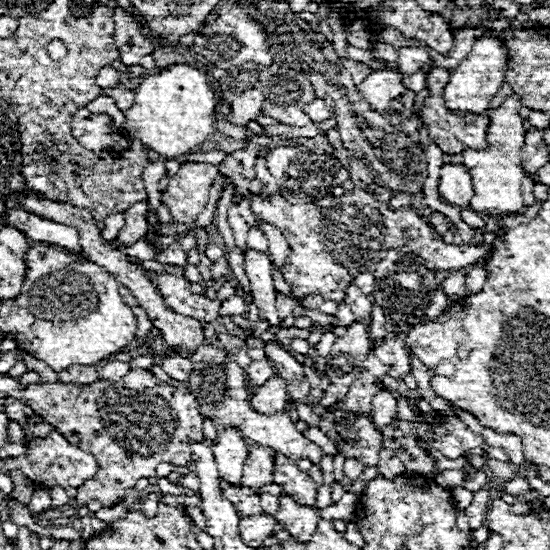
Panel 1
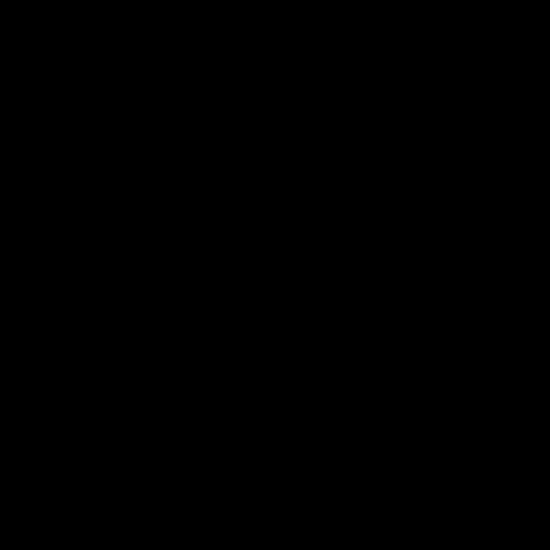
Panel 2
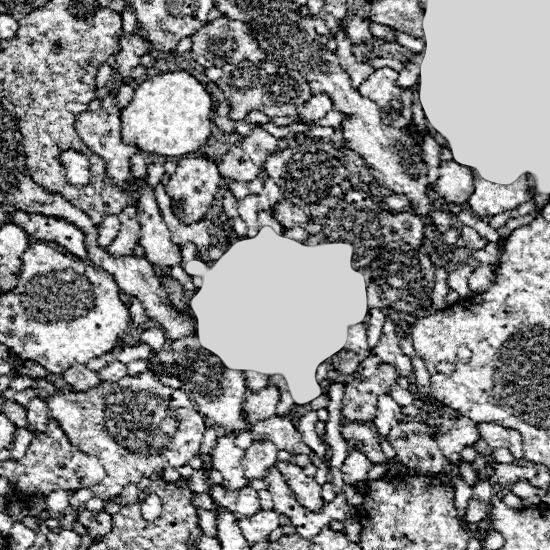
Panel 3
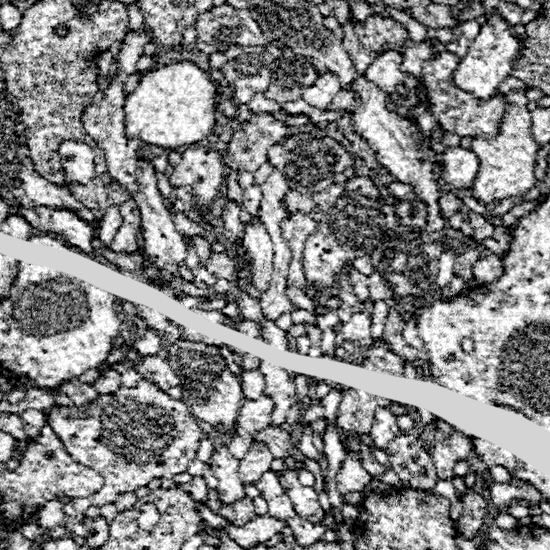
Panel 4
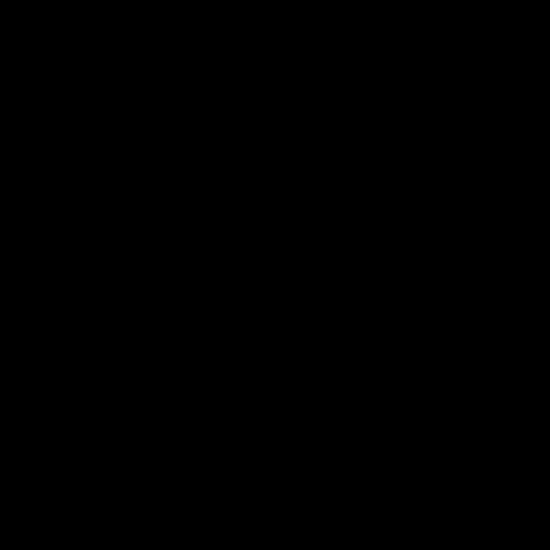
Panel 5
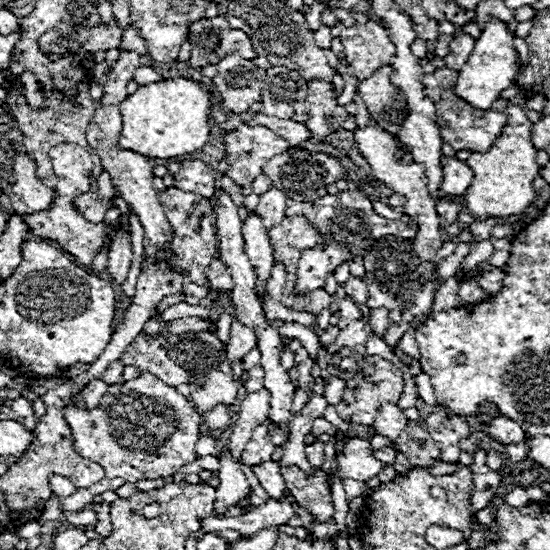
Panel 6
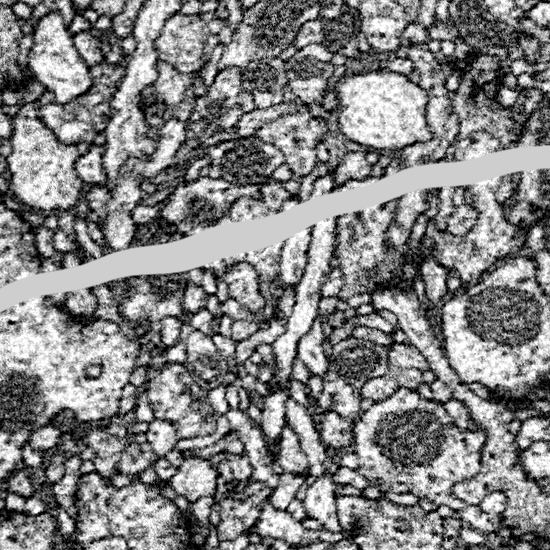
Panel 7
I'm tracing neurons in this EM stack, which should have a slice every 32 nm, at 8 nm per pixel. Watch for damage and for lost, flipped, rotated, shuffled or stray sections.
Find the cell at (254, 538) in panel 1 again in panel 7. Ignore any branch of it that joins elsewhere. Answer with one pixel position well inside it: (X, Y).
(278, 525)

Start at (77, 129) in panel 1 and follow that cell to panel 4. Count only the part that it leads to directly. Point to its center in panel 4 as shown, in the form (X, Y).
(104, 122)

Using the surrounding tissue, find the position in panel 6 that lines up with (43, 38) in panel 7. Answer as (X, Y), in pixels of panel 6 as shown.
(505, 42)

